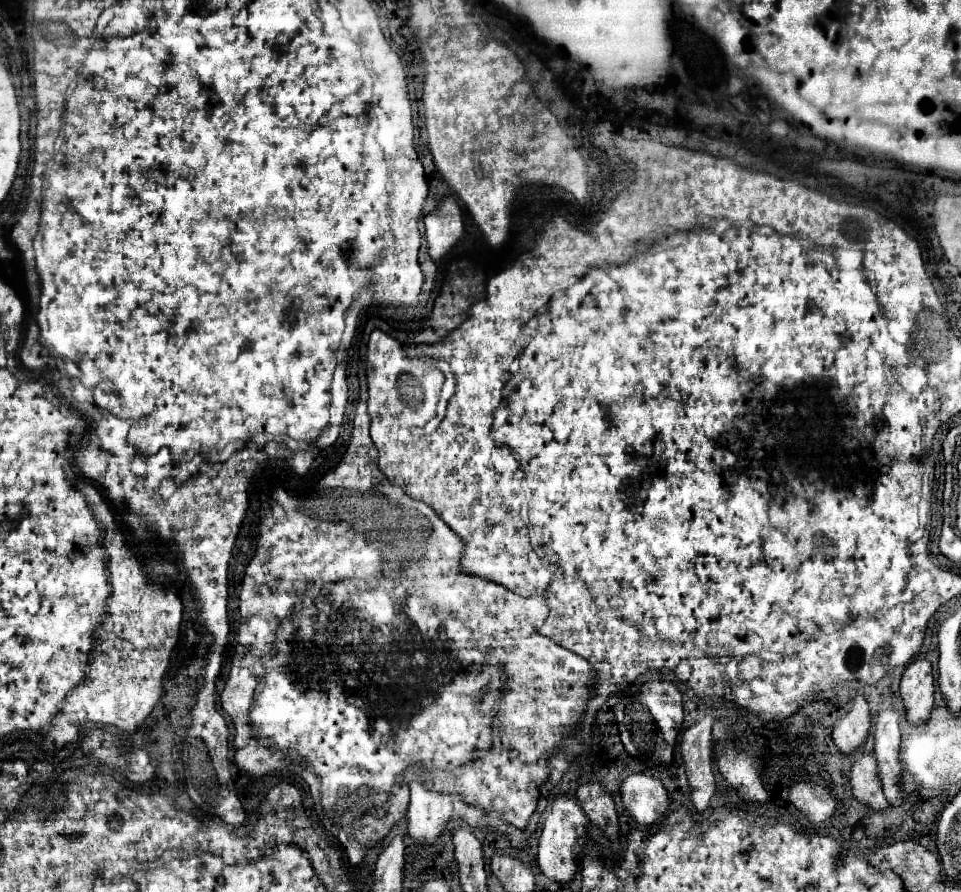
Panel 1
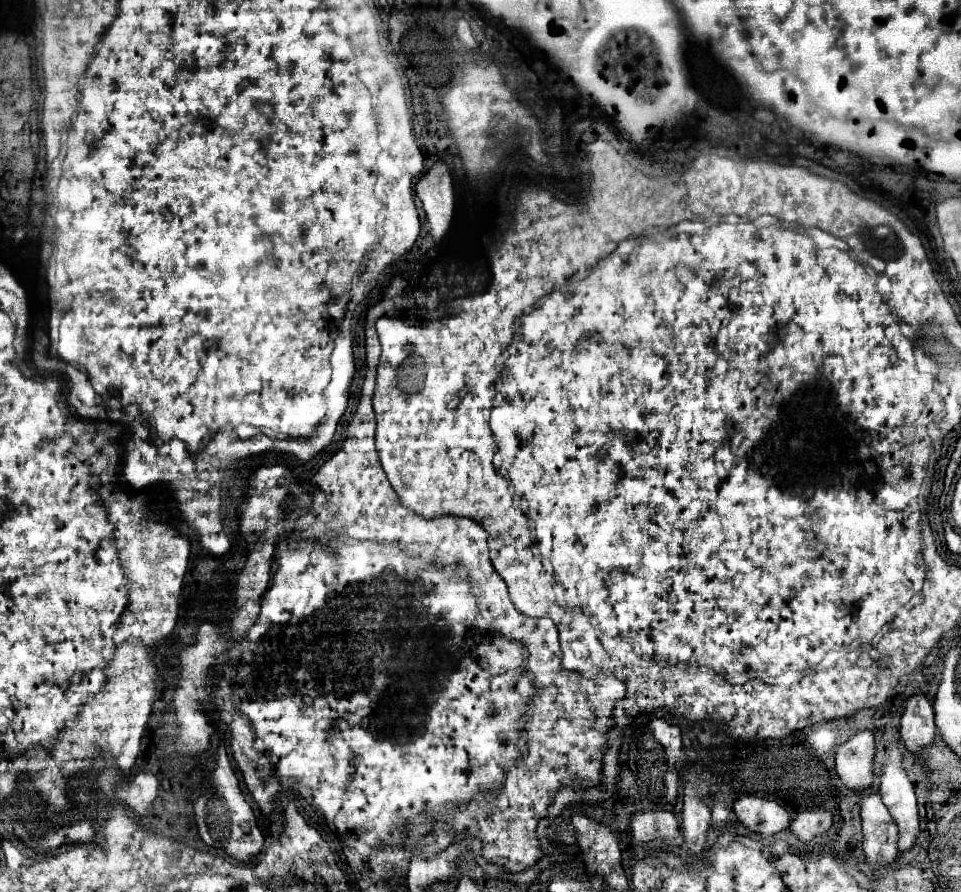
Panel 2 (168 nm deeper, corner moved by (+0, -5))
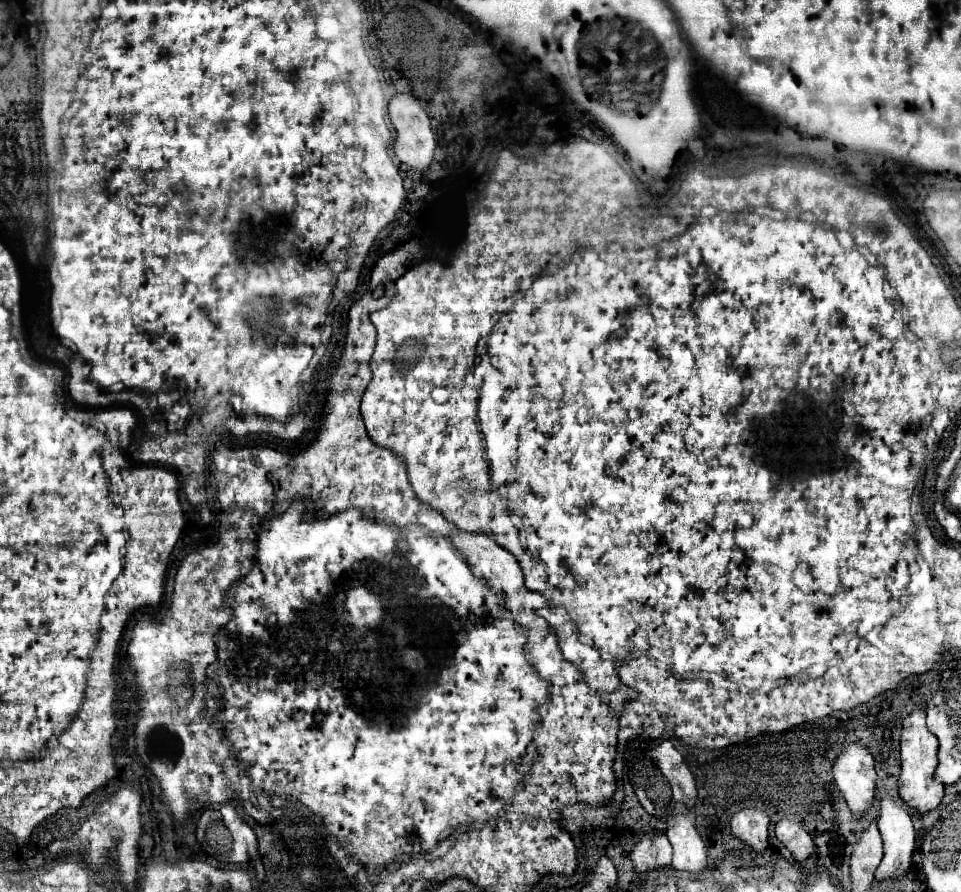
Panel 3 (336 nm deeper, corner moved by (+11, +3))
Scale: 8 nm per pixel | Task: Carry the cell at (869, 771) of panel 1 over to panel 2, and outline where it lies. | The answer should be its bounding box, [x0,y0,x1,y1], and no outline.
[861,793,899,865]

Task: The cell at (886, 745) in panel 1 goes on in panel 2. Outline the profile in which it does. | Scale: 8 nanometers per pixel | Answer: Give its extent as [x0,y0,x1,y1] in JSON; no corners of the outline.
[881,743,919,851]

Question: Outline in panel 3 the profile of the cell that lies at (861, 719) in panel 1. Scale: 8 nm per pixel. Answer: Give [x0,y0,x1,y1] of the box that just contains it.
[834,743,876,819]

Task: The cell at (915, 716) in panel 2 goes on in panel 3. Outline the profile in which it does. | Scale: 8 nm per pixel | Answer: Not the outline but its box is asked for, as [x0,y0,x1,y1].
[898,711,944,815]

